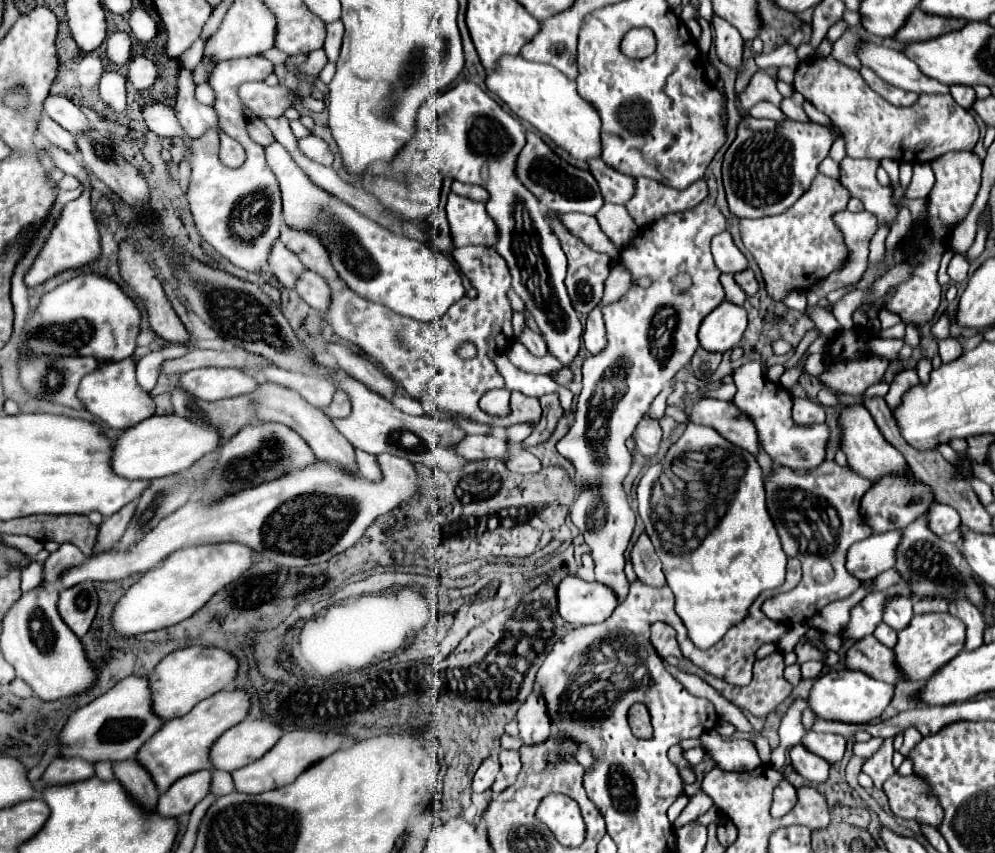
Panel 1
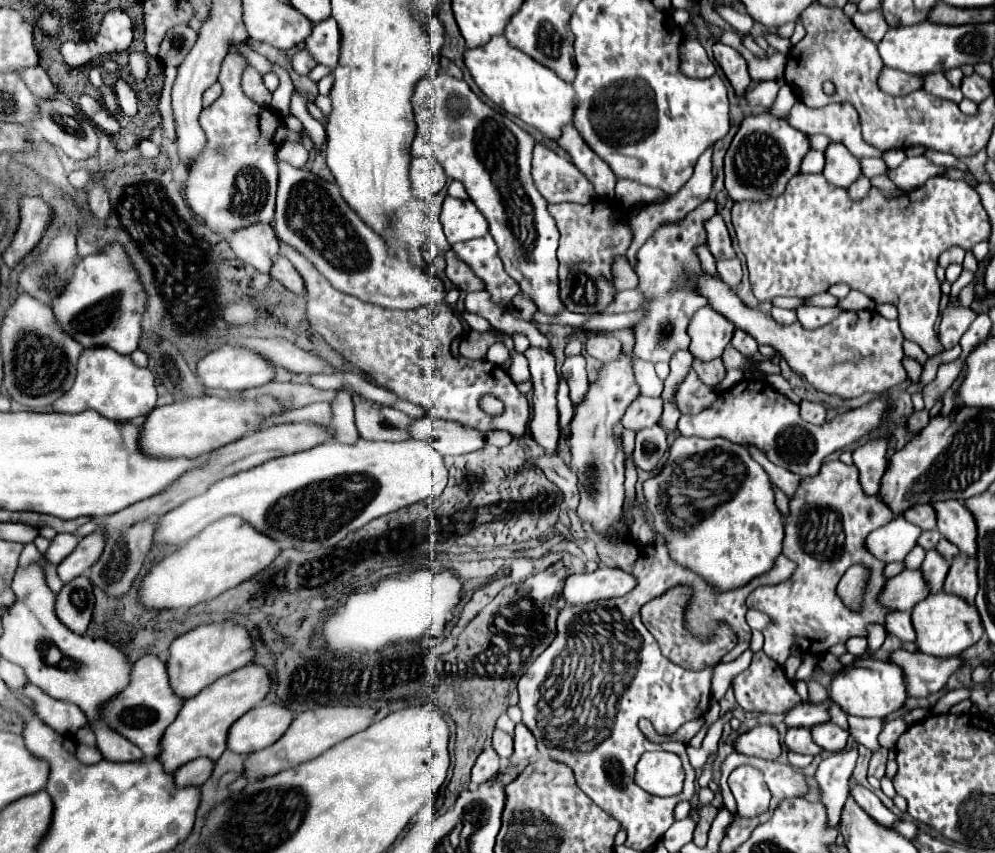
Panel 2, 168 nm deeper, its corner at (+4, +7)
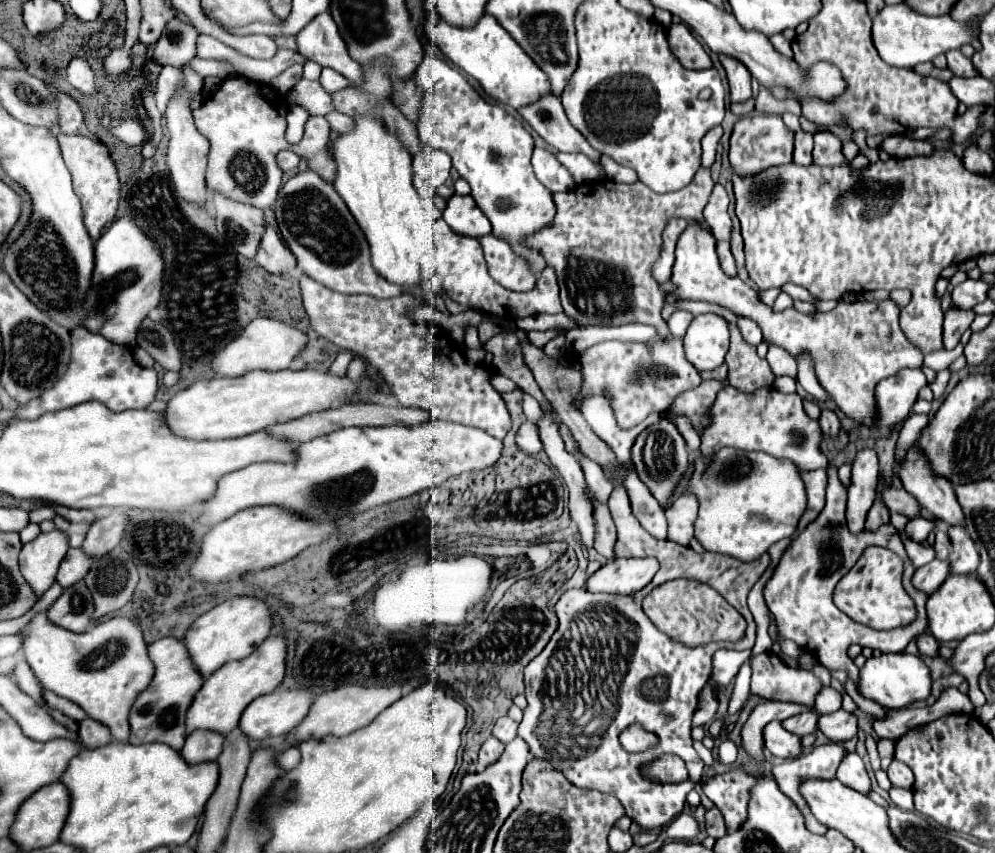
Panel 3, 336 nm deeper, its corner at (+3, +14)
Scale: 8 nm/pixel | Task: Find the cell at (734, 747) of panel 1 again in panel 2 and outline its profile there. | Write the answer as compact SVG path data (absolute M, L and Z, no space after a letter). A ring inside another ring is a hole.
M759 725L735 741L735 751L759 759L777 759L781 755L779 731L771 725Z

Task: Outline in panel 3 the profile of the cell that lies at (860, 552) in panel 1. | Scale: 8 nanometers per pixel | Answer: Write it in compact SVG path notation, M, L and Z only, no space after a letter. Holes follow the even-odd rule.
M914 518L914 520L910 520L910 522L906 524L904 534L906 534L908 538L912 538L914 542L924 542L926 536L930 534L930 530L934 530L938 522L940 522L940 520L932 522L932 520L926 520L926 518Z

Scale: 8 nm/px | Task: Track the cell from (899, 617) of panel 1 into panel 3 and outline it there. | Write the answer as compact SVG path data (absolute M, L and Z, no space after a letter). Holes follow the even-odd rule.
M922 632L922 634L918 634L914 640L916 640L918 650L920 650L922 654L928 654L928 656L938 656L938 642L936 642L932 636L928 636L926 632Z

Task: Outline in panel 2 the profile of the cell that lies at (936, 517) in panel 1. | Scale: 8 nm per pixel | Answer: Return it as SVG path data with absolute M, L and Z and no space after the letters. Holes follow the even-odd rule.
M913 505L911 509L907 509L907 511L903 513L903 517L905 517L909 523L921 527L923 531L935 529L935 521L937 521L937 519L935 519L935 511L933 511L931 505Z

